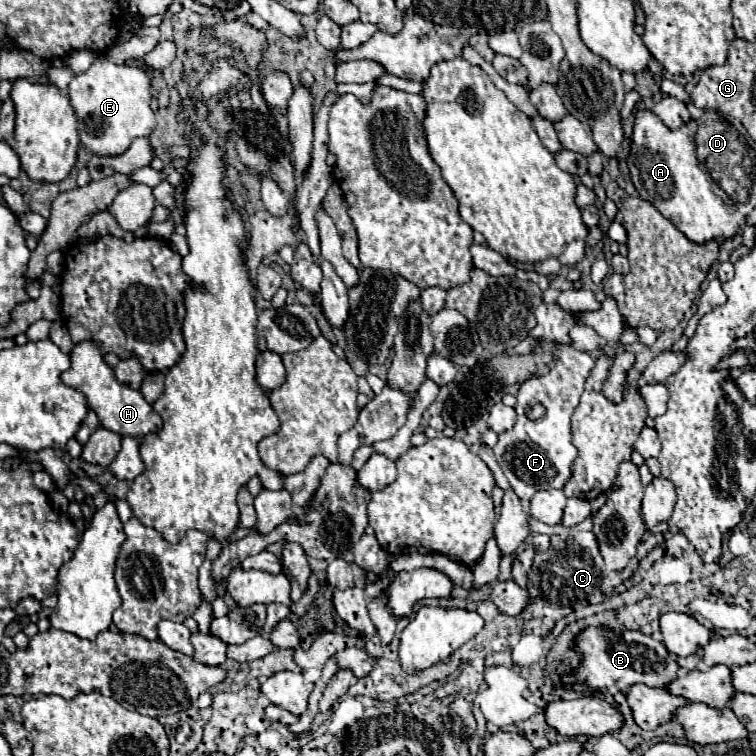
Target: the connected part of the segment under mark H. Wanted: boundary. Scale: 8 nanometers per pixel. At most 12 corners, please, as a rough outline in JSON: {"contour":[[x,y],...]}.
{"contour":[[93,341],[61,381],[121,437],[163,427],[143,395],[115,379]]}

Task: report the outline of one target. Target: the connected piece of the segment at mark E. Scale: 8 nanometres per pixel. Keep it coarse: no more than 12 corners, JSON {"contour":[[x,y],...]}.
{"contour":[[95,59],[69,83],[83,147],[127,151],[157,123],[143,69]]}

